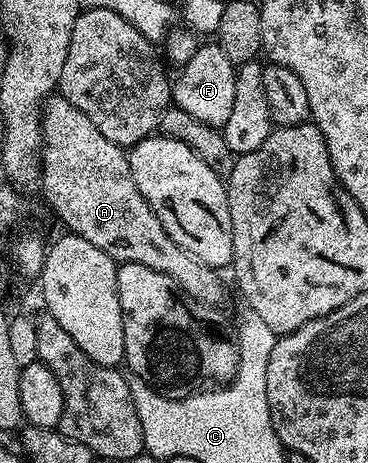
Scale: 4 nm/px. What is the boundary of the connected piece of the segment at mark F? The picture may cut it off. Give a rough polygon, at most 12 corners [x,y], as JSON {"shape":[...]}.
{"shape":[[202,42],[171,83],[171,103],[223,129],[237,67]]}

